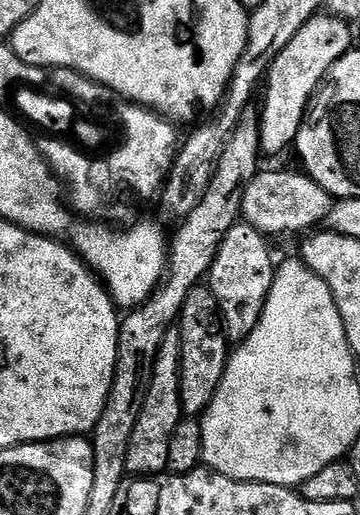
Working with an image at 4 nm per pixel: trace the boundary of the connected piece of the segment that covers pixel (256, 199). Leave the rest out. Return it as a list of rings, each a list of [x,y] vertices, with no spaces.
[[[258,170],[257,176],[247,185],[243,197],[241,214],[244,222],[259,229],[266,237],[293,235],[296,231],[309,233],[320,228],[331,213],[334,196],[329,195],[327,189],[323,189],[312,177],[297,171]]]

